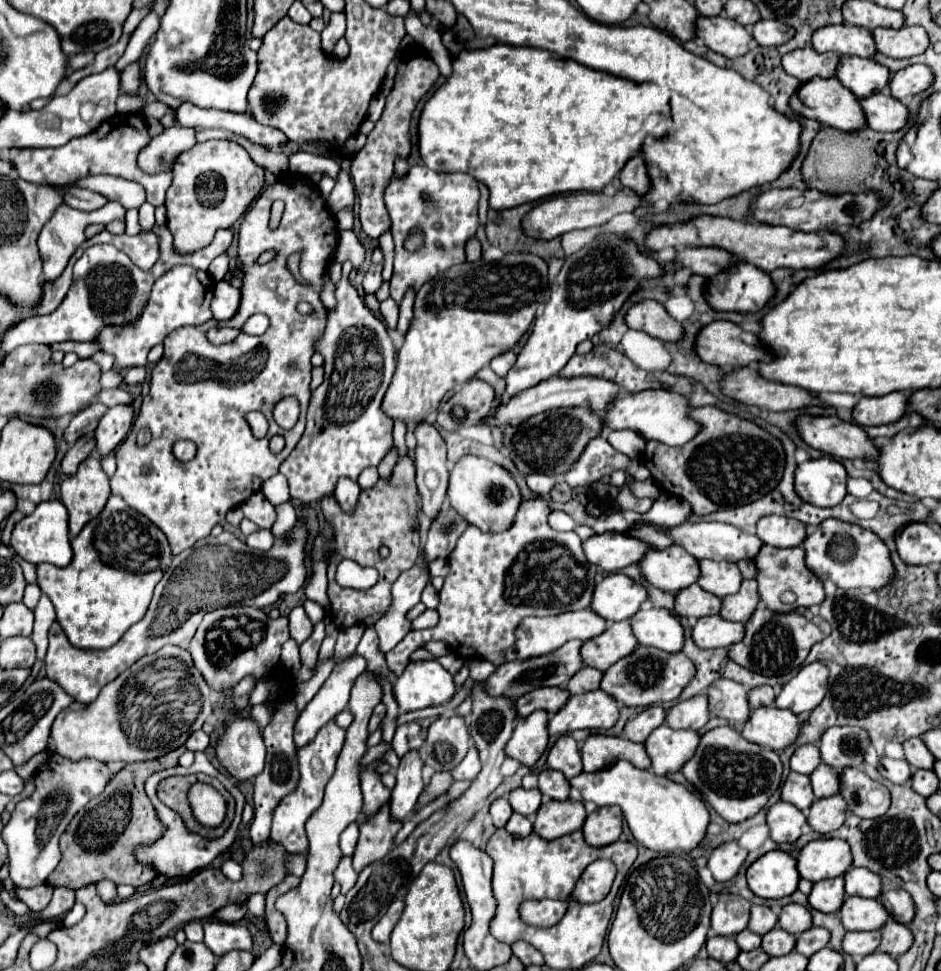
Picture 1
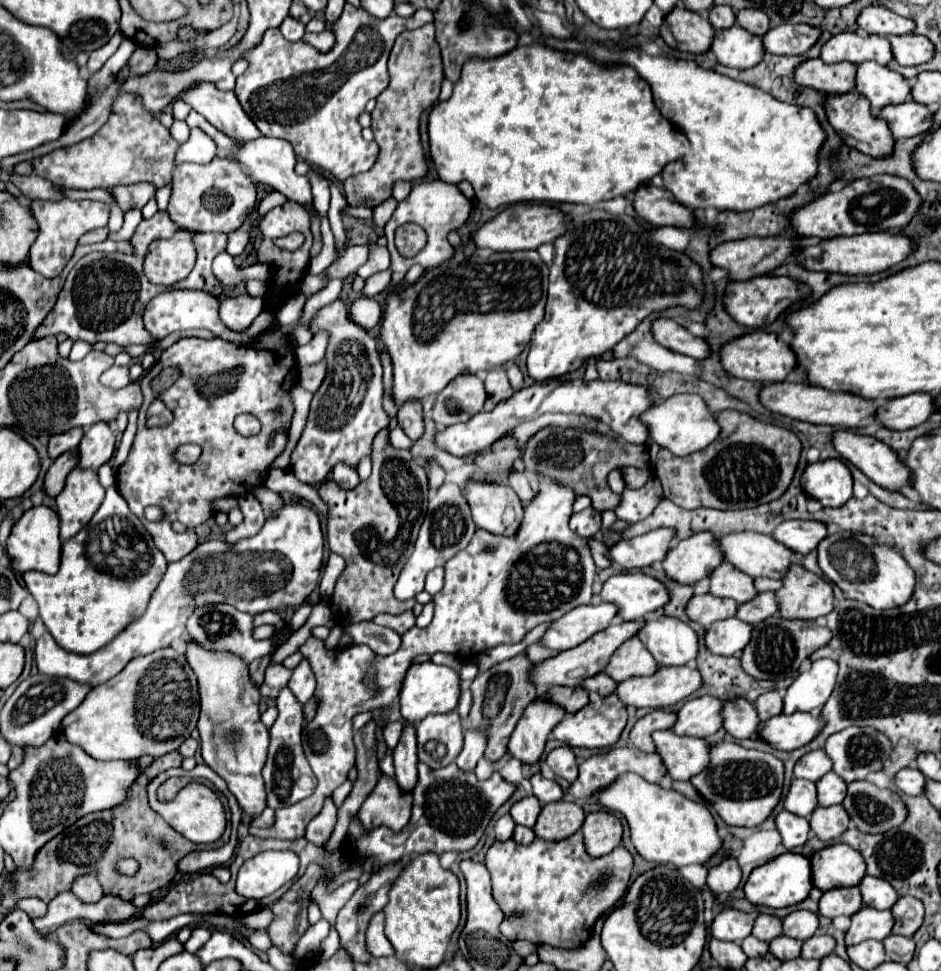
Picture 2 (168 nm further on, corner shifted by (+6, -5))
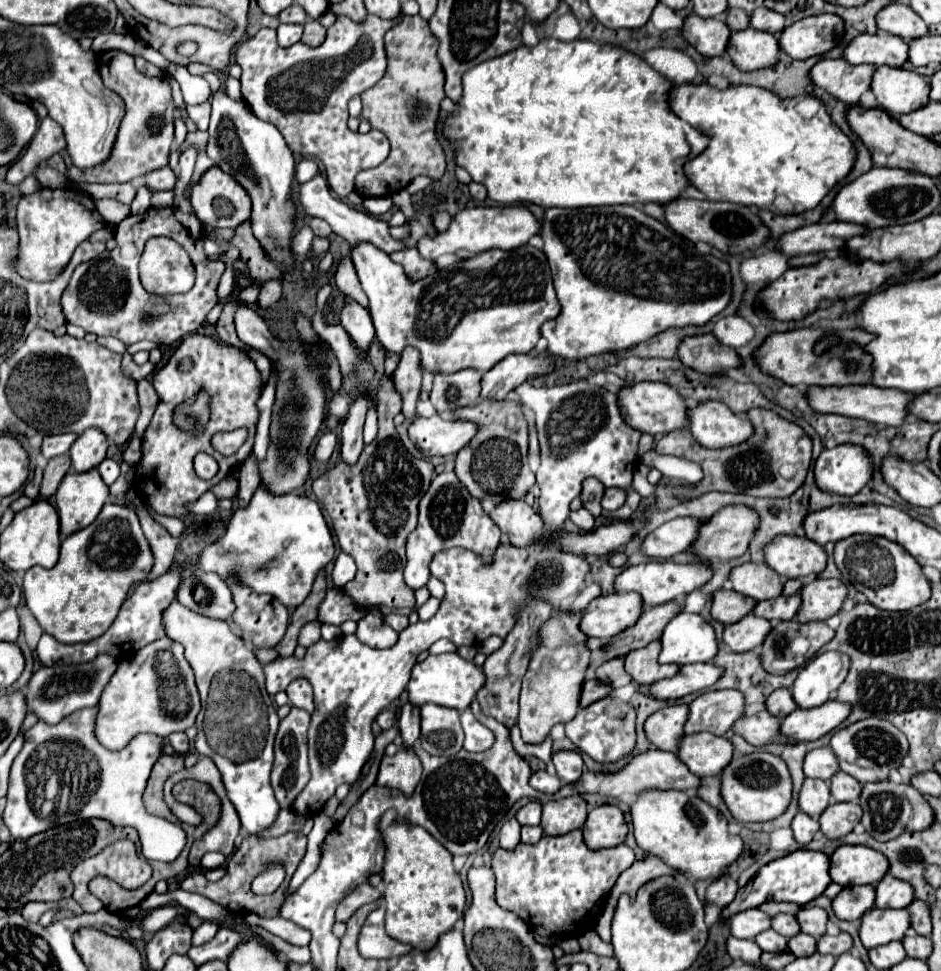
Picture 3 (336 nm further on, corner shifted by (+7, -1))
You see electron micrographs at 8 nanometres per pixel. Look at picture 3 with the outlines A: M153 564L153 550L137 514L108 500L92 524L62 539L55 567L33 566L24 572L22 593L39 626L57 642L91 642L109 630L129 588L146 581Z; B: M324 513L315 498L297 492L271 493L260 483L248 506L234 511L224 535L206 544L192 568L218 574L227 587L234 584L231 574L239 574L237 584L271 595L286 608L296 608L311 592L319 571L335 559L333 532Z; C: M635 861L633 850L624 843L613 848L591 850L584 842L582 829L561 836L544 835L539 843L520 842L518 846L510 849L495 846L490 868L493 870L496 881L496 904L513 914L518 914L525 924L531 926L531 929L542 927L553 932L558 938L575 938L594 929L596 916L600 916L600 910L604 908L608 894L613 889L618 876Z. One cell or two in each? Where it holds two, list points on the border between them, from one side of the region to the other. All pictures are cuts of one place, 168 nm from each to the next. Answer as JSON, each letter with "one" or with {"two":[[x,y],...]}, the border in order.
{"A":"one","B":"one","C":"one"}

